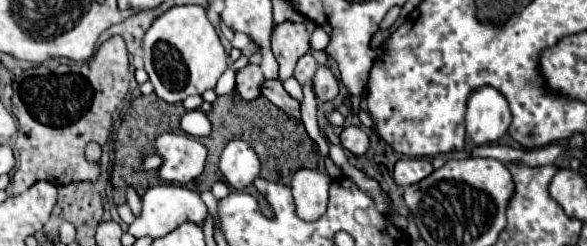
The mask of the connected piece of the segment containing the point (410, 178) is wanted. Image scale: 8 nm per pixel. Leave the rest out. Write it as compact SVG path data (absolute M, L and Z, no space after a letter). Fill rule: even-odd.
M403 157L395 165L393 179L395 179L397 185L407 187L407 185L413 185L413 183L419 183L421 179L425 179L433 171L434 168L430 159L409 159L409 157Z

